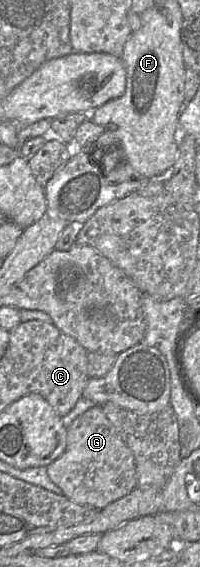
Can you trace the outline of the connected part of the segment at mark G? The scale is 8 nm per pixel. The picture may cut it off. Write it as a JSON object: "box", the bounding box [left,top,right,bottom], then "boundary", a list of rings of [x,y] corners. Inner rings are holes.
{"box":[47,405,137,510],"boundary":[[[101,405],[88,409],[67,428],[65,451],[47,466],[47,472],[65,497],[99,510],[137,487],[134,454],[106,417]]]}

